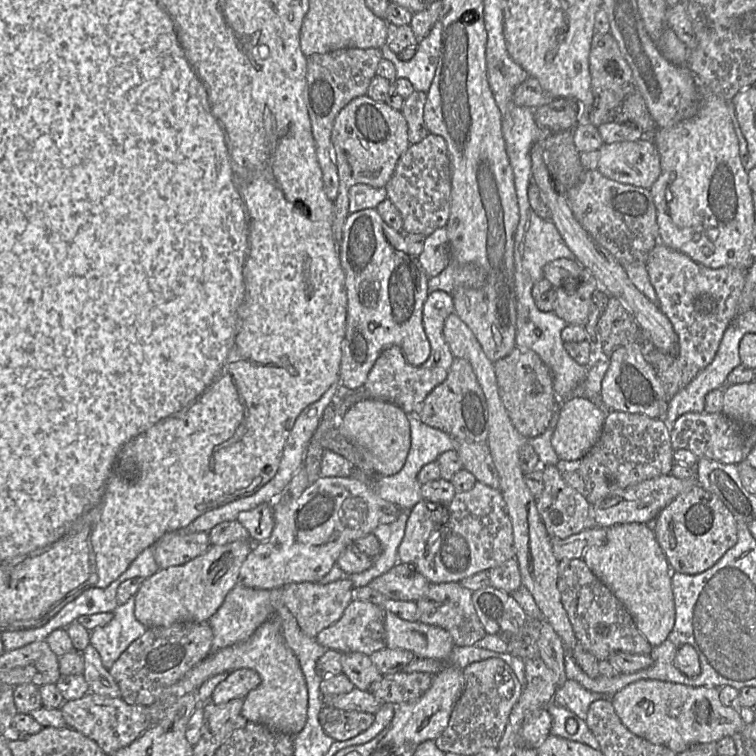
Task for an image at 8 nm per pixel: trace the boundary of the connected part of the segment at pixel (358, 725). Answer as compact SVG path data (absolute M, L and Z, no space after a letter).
M323 706L319 721L324 732L334 741L345 741L367 730L375 714L336 709Z

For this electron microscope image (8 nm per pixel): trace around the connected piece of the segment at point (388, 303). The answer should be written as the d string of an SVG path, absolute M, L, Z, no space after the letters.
M367 208L347 216L340 242L340 260L345 272L347 318L341 343L340 384L352 390L363 390L369 371L381 352L391 346L402 350L408 364L422 365L430 355L430 343L423 328L423 304L430 293L425 270L406 245L404 234L391 228L376 208Z

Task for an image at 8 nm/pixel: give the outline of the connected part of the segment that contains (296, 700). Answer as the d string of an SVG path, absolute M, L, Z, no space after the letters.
M274 618L261 624L245 641L212 651L178 681L167 687L149 706L149 726L158 722L165 711L179 698L189 693L196 693L199 687L211 677L242 668L255 670L261 677L260 685L243 699L242 715L246 720L289 736L299 733L307 719L307 685L299 661L286 644L281 625Z

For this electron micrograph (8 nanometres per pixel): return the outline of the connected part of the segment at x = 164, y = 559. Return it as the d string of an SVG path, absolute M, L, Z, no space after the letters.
M208 532L164 534L154 544L154 558L160 569L186 564L211 547Z

